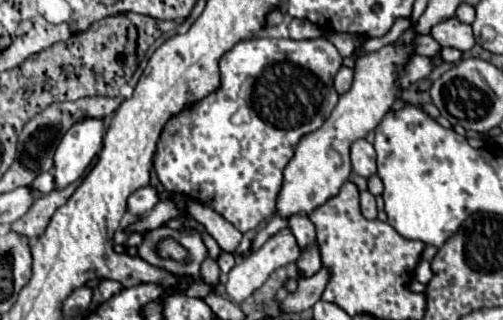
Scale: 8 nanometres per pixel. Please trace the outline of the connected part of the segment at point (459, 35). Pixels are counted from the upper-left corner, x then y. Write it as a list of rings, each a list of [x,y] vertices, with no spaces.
[[[449,17],[431,27],[429,33],[441,47],[457,47],[461,51],[469,51],[475,45],[471,25],[461,23],[457,17]]]

